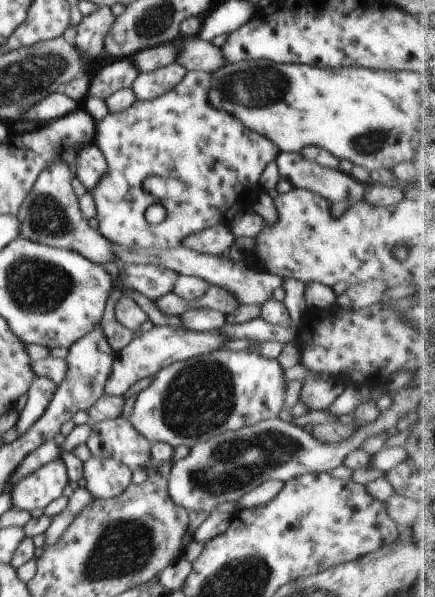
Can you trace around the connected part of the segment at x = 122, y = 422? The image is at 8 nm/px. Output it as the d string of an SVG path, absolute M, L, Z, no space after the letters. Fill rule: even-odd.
M127 416L91 423L91 432L85 444L93 457L114 459L133 471L152 459L153 445L138 433Z

